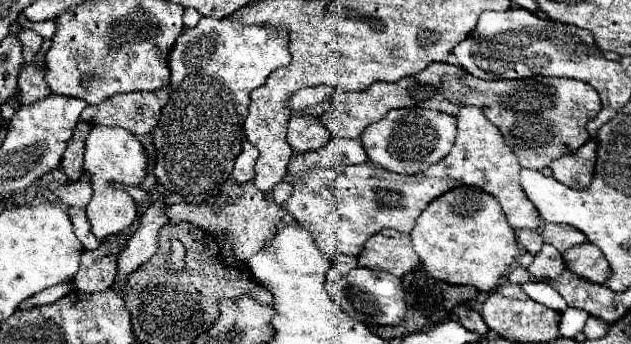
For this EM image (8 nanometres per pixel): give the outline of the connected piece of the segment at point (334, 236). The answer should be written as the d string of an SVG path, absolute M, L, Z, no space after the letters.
M461 106L457 124L457 140L447 154L447 160L435 164L429 168L429 172L417 176L399 176L371 162L339 168L315 168L309 170L301 182L293 184L287 210L297 222L309 224L309 232L313 232L317 248L321 248L329 260L335 254L359 256L365 240L383 228L411 232L415 220L431 200L461 184L479 186L493 194L501 202L513 230L539 228L539 212L533 208L533 202L525 196L525 192L521 192L521 166L511 148L501 140L499 128L495 128L475 106Z

